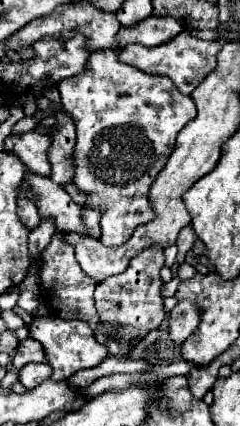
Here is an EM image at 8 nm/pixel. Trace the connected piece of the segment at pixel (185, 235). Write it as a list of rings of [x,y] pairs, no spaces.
[[[191,226],[183,228],[183,230],[179,232],[179,238],[177,238],[177,248],[179,248],[179,252],[177,252],[177,264],[181,264],[181,262],[185,260],[185,254],[187,254],[187,250],[193,246],[193,242],[195,242],[195,232],[193,232],[193,228],[191,228]]]

